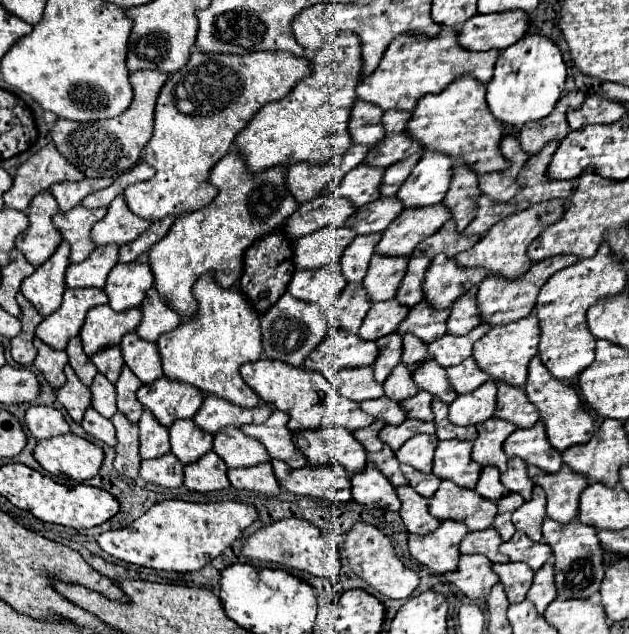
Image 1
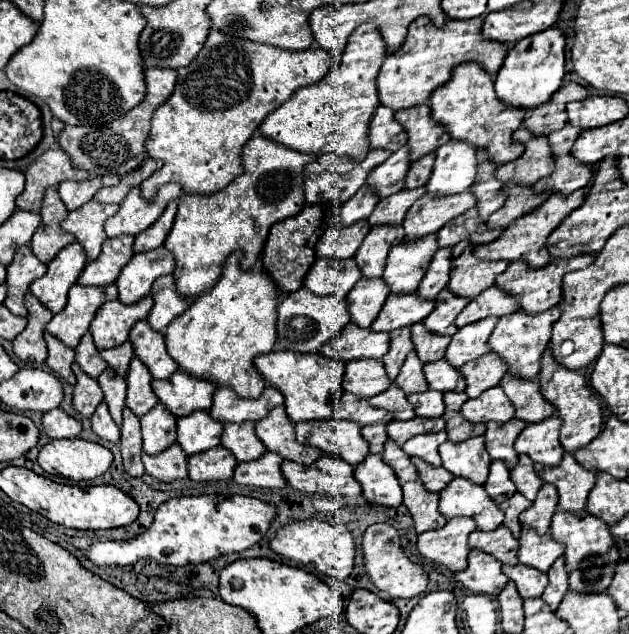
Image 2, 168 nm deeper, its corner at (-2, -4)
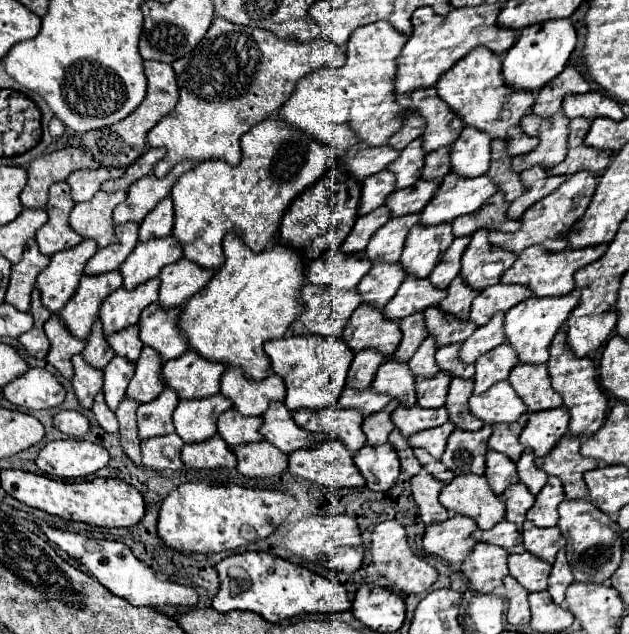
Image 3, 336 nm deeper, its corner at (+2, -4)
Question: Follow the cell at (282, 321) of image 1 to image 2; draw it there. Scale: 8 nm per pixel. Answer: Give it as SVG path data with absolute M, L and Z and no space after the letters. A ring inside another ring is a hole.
M306 286L300 288L300 290L296 290L296 292L292 292L292 294L288 294L288 296L284 296L284 300L280 302L280 306L278 306L278 340L276 340L276 344L274 344L274 350L294 350L294 352L318 352L326 342L330 342L332 338L334 338L334 334L338 334L346 324L350 322L350 312L348 312L348 304L346 304L346 298L332 298L332 296L318 296L318 294L312 294Z

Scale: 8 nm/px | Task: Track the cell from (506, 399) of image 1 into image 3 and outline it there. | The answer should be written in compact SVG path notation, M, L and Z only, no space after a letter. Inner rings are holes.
M518 364L516 368L512 368L508 382L522 398L530 414L562 406L560 394L556 394L556 390L552 390L552 384L548 382L546 364Z

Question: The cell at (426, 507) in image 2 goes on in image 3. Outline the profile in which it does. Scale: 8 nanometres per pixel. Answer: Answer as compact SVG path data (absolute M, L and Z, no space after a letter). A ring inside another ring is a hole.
M422 470L420 474L410 478L410 490L412 490L412 498L418 504L420 510L420 518L426 526L436 524L436 522L444 522L448 518L448 512L444 510L444 506L438 502L438 494L442 490L442 482L436 482L426 470Z

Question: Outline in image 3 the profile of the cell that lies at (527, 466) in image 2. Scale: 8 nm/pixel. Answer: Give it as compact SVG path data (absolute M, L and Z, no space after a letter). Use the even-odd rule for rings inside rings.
M524 450L524 452L522 452L520 460L516 462L516 468L518 468L518 478L520 478L520 482L526 484L528 490L536 496L536 494L542 490L542 486L546 484L548 474L544 474L542 470L536 468L532 450Z

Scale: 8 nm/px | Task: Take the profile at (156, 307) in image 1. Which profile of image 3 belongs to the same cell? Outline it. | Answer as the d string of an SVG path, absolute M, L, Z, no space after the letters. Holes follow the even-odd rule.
M180 262L164 266L160 272L160 306L172 310L188 302L196 292L200 292L206 282L214 276L214 270L200 270L192 262Z

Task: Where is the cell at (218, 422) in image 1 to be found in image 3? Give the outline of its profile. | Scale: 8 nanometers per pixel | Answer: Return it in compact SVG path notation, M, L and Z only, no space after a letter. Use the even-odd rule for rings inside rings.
M226 370L220 394L230 398L242 416L262 416L272 400L284 402L284 380L270 374L264 382L248 382L240 370Z

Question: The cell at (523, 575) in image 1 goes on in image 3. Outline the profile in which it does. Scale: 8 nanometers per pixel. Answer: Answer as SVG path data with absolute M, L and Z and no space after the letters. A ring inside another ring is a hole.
M524 552L520 556L508 556L508 570L528 592L542 592L546 590L546 580L550 574L550 564L540 562L536 556Z

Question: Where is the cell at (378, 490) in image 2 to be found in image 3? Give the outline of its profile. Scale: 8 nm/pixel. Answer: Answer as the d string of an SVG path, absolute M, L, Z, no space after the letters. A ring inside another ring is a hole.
M390 444L364 446L354 454L354 464L372 492L388 492L400 474L400 462Z

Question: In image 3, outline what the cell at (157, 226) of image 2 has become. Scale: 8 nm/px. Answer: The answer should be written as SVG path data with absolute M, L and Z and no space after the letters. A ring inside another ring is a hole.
M164 198L140 224L140 242L164 238L172 232L172 226L174 226L174 206L170 198Z

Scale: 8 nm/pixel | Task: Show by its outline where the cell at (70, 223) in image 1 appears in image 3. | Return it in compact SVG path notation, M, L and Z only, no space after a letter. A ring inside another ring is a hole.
M96 192L92 200L76 204L70 212L70 228L82 238L96 240L98 248L108 246L114 238L112 210L126 200L126 192Z

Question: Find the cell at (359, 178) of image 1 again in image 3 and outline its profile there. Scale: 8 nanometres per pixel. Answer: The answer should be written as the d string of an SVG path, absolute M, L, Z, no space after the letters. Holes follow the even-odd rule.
M416 138L386 170L396 176L396 190L400 190L412 186L420 178L420 166L424 166L424 150L420 148L420 138Z

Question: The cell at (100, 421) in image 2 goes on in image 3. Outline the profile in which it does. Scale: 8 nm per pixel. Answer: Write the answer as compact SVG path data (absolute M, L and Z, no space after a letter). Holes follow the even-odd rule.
M96 394L92 412L94 412L96 422L98 422L106 432L110 432L110 434L118 432L118 420L116 420L114 412L108 410L108 406L106 406L106 402L104 402L104 394Z

